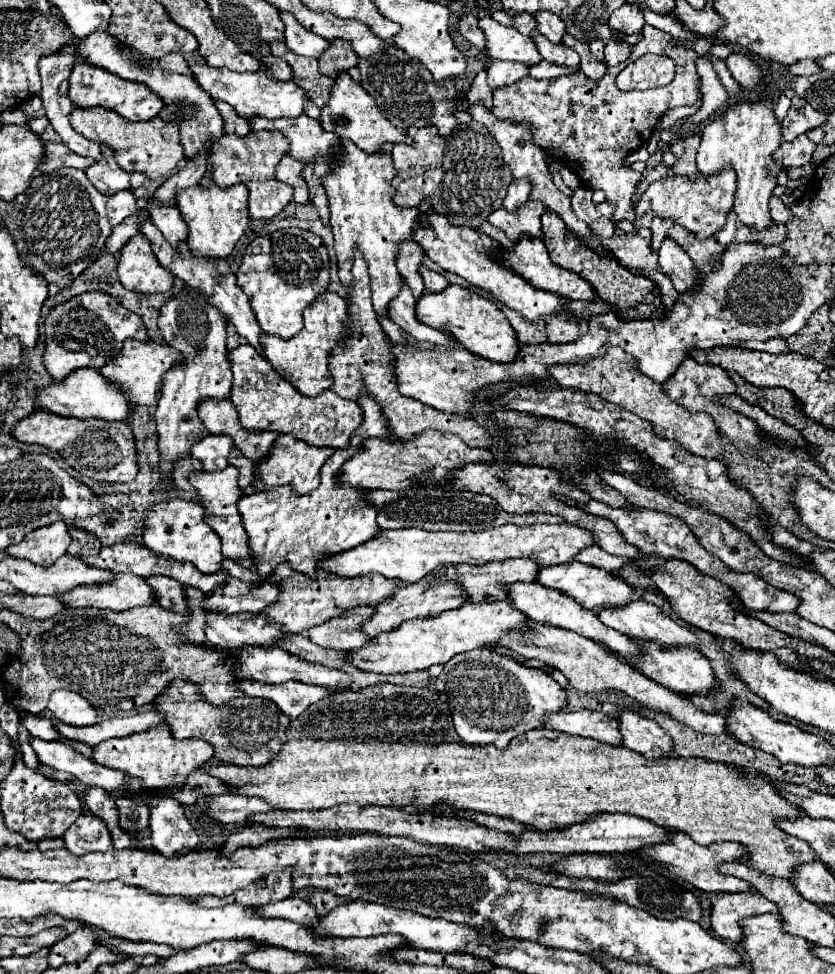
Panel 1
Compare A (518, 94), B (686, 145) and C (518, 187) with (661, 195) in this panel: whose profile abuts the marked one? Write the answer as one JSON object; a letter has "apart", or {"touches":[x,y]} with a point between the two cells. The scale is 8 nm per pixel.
{"A":{"touches":[634,208]},"B":{"touches":[685,175]},"C":"apart"}

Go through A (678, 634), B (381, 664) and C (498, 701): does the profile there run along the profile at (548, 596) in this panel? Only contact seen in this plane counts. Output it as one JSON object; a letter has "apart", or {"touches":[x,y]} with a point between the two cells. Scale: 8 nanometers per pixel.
{"A":{"touches":[613,628]},"B":{"touches":[515,607]},"C":"apart"}

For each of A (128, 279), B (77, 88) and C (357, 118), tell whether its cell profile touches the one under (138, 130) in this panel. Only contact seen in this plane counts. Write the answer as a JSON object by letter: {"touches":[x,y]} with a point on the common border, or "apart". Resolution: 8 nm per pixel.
{"A":"apart","B":{"touches":[116,113]},"C":"apart"}

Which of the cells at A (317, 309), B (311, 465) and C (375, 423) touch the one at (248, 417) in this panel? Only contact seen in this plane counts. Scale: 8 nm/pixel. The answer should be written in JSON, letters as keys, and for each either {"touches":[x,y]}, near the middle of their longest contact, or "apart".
{"A":{"touches":[288,382]},"B":{"touches":[307,442]},"C":{"touches":[361,411]}}

